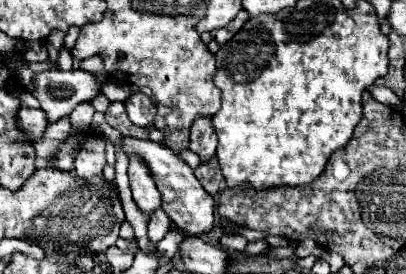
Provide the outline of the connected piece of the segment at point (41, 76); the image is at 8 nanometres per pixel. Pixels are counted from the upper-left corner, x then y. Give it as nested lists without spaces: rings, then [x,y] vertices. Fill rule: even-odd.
[[[40,71],[32,75],[28,91],[40,101],[48,121],[56,121],[88,99],[94,99],[100,89],[94,75],[86,71],[86,77],[66,77],[64,71]]]

